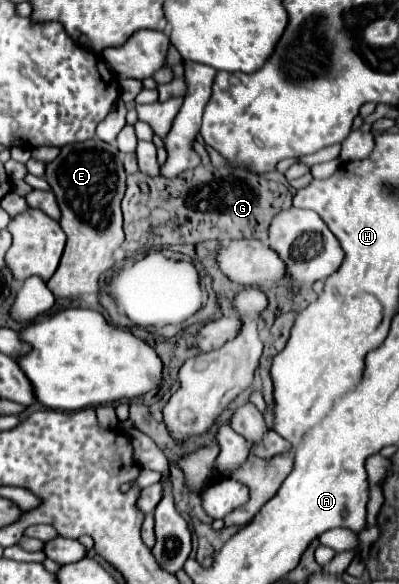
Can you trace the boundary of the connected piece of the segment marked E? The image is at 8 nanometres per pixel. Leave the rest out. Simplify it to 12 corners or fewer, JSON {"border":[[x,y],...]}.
{"border":[[97,138],[47,164],[67,246],[55,298],[99,294],[125,240],[121,152]]}

